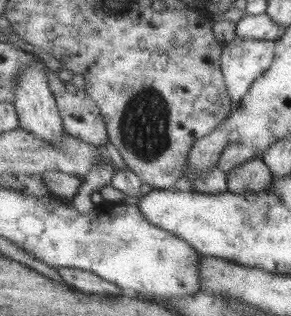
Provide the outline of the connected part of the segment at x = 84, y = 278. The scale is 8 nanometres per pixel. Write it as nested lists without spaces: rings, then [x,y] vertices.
[[[57,267],[59,275],[69,286],[81,289],[85,293],[93,295],[122,295],[122,289],[115,283],[105,281],[102,276],[85,269],[73,269],[69,267]]]

